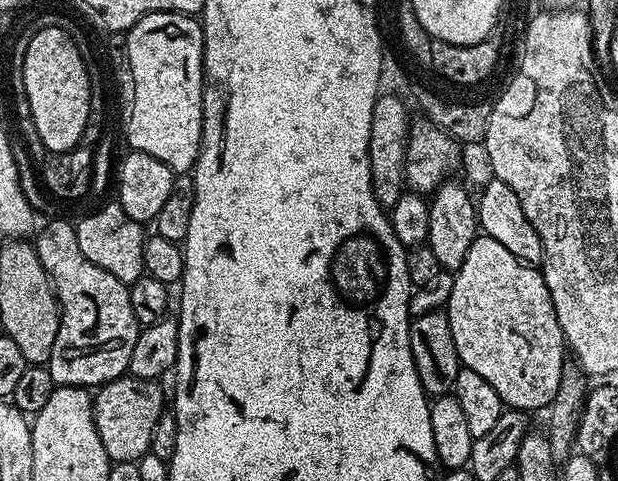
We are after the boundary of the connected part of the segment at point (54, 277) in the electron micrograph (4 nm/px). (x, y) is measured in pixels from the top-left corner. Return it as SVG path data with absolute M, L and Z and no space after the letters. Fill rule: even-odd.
M53 219L41 232L36 232L35 246L39 253L39 261L43 261L43 269L49 274L49 281L53 285L53 292L57 295L57 302L61 304L61 324L59 325L59 333L55 337L55 349L51 349L51 357L47 364L54 384L59 387L84 387L86 389L100 388L101 384L109 383L113 379L119 379L126 374L131 361L131 349L135 349L135 341L137 340L137 332L139 324L135 313L131 309L131 297L129 296L129 287L119 281L119 277L111 277L111 273L107 273L107 269L99 269L99 265L95 265L95 261L87 261L83 249L79 249L79 237L77 236L77 228L72 222L68 223L65 219Z

